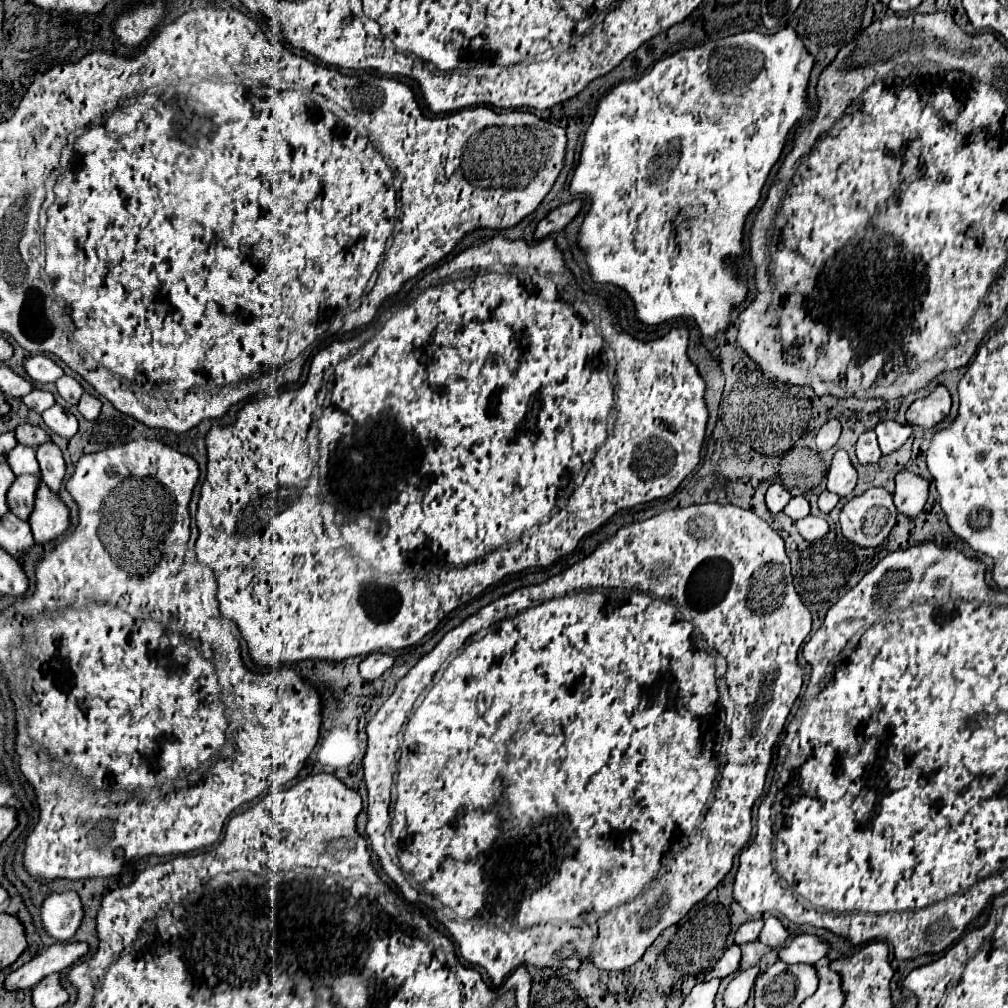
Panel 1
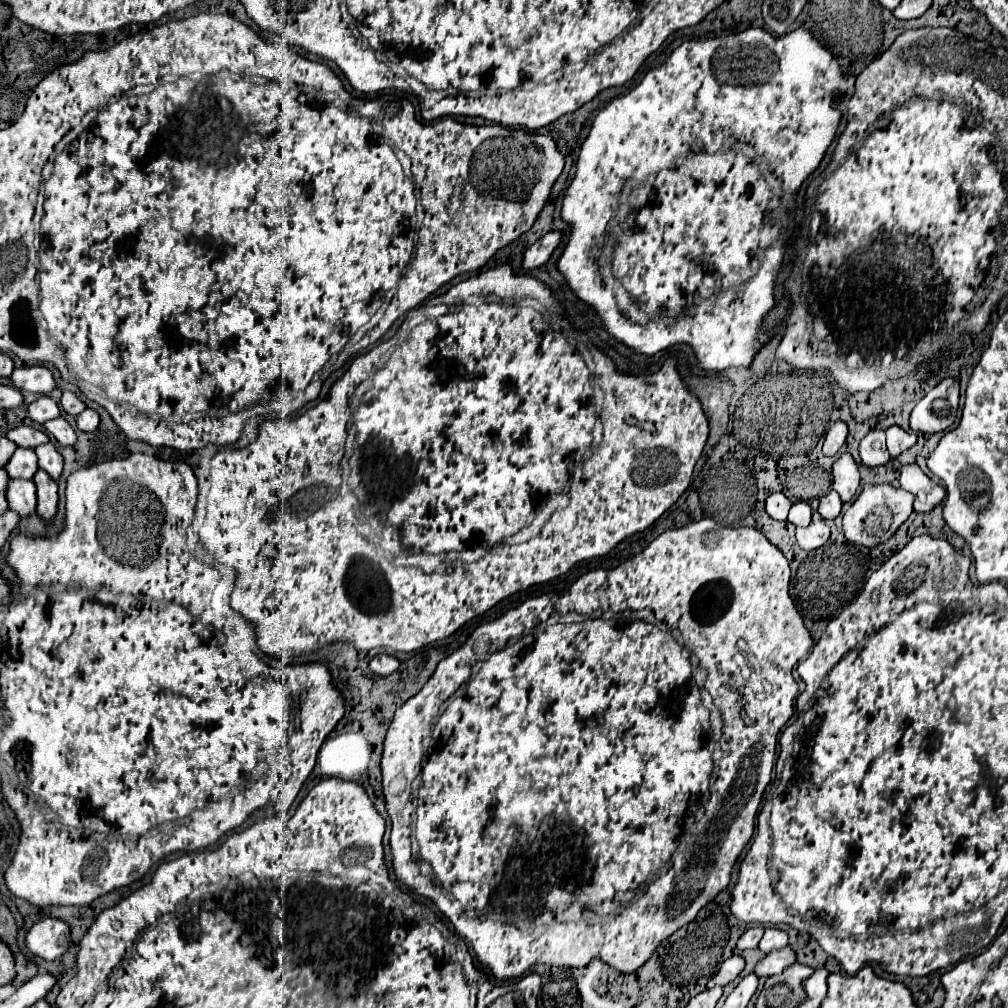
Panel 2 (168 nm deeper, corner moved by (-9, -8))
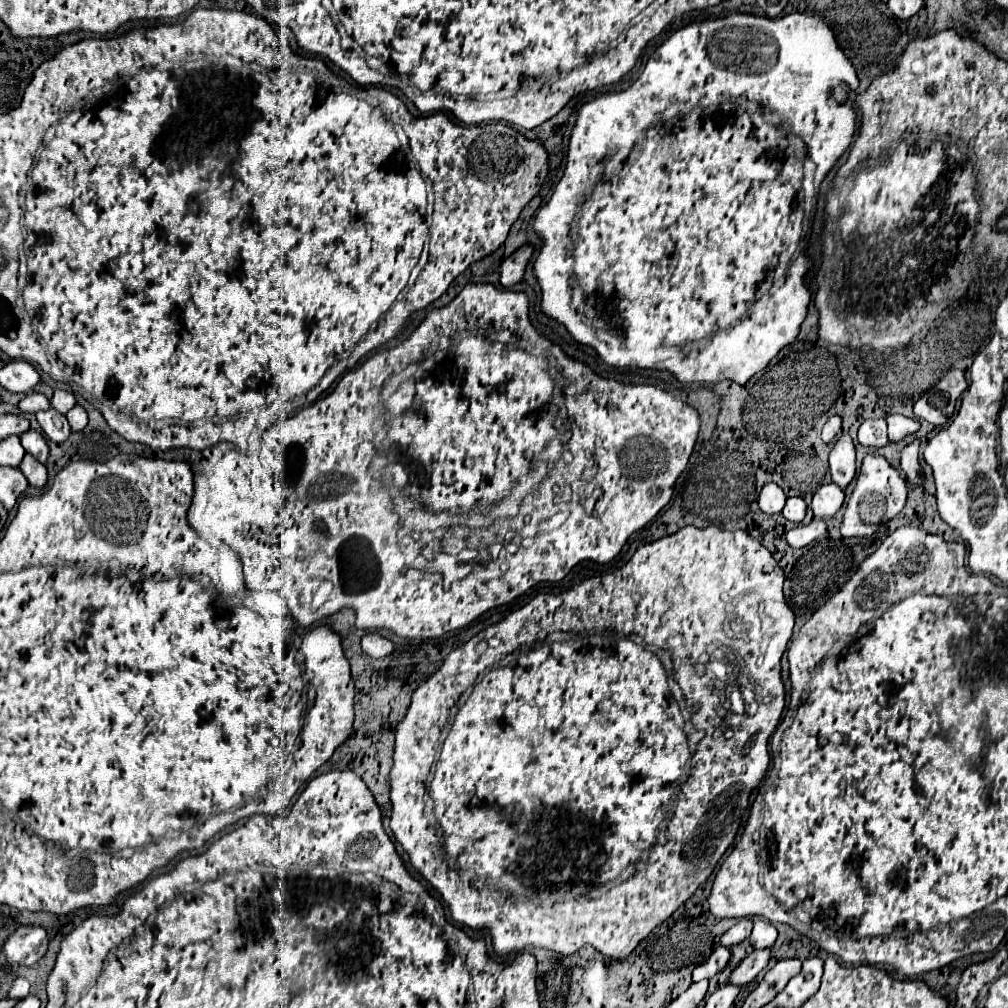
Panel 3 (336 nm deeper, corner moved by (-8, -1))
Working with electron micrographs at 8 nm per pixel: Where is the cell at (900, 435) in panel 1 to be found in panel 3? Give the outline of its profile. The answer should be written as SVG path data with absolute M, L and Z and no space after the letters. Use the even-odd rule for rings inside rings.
M889 415L887 425L889 425L889 441L901 441L919 429L917 419L909 419L903 415Z

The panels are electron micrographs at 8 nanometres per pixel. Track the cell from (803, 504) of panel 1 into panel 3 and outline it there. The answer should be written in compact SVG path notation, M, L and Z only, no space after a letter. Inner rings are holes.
M789 497L783 507L783 517L793 523L801 523L805 517L805 511L807 511L807 505L801 497Z

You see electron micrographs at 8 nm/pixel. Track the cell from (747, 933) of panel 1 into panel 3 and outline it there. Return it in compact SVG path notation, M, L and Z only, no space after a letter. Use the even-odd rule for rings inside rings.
M749 919L739 921L737 925L733 925L731 929L727 929L727 931L721 935L721 941L719 941L719 943L721 943L723 947L733 947L733 945L741 943L743 939L749 937L749 933L751 933L751 925L753 925L753 921L749 921Z

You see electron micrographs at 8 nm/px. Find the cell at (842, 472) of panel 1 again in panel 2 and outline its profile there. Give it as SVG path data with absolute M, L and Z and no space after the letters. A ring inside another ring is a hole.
M844 452L832 466L832 488L840 494L842 502L850 502L858 490L860 484L860 472L858 472L858 464L854 462L854 458Z

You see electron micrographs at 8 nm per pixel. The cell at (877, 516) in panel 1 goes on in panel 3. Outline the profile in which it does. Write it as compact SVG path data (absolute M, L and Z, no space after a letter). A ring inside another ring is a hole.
M865 455L859 477L855 481L853 493L843 513L841 521L841 535L843 537L869 537L873 535L885 521L893 519L907 501L907 481L899 475L895 467L881 455Z

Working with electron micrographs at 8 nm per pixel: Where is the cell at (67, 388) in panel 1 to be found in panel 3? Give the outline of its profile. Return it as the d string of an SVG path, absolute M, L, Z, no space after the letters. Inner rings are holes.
M57 389L55 393L53 393L53 397L51 397L51 407L53 409L57 409L59 413L67 413L71 407L75 407L75 397L69 393L69 391L63 391L63 389Z

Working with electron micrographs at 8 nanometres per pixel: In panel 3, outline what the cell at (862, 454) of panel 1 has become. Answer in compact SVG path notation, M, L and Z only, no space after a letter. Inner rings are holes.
M867 419L859 427L859 443L865 447L887 445L887 423L885 419Z

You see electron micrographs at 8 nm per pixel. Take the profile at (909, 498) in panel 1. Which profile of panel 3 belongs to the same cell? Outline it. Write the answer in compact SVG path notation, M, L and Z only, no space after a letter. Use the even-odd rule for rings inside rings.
M915 439L913 443L909 443L903 451L901 451L901 469L907 475L907 481L911 485L919 485L923 483L923 473L917 461L917 451L919 451L919 439Z

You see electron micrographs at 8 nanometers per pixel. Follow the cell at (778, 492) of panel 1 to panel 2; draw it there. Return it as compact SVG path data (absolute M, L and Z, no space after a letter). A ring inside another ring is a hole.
M774 492L766 498L766 512L774 518L774 520L786 520L788 510L790 510L792 502L782 494L782 492Z

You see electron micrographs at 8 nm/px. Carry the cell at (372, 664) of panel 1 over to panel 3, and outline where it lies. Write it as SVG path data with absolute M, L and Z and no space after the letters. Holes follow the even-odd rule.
M367 633L361 639L361 647L373 659L383 659L383 657L387 657L393 651L393 643L387 637L379 635L379 633Z

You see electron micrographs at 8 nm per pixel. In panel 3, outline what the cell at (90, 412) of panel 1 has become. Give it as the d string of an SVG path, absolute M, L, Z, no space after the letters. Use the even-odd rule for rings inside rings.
M75 405L75 407L67 413L67 421L69 421L69 425L71 425L73 431L81 431L81 429L87 425L87 413L85 413L85 409L79 407L79 405Z

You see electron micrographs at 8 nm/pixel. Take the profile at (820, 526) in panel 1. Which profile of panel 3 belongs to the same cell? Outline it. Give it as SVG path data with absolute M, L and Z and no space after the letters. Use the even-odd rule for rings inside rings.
M813 519L809 525L797 525L797 527L789 529L787 535L785 535L785 539L787 539L787 543L789 543L791 547L799 549L799 547L805 547L805 545L809 545L811 541L819 539L821 535L825 535L825 531L827 531L825 521Z

